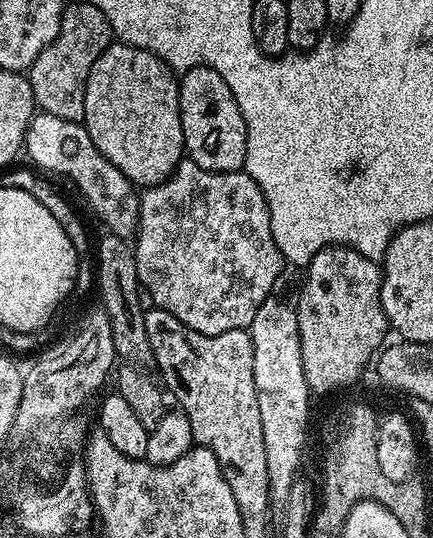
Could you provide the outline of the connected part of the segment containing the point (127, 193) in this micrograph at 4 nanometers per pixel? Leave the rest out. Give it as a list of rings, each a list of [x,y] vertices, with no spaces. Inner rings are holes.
[[[37,112],[32,116],[32,123],[24,137],[23,149],[32,157],[31,165],[41,171],[49,170],[52,174],[61,174],[69,178],[80,189],[88,206],[105,222],[107,233],[117,234],[120,238],[131,239],[140,224],[140,200],[137,187],[90,140],[83,124],[70,120],[58,120],[58,116],[50,116]]]

